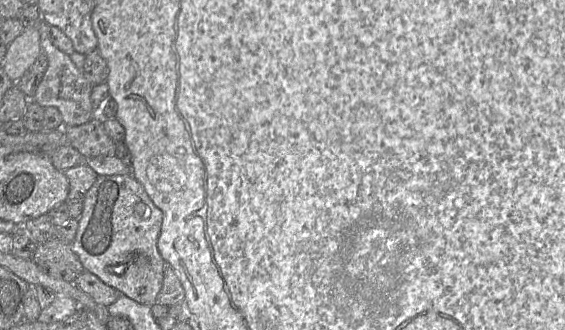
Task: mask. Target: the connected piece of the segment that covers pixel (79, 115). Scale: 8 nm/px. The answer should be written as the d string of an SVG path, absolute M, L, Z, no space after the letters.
M41 21L37 26L40 32L42 53L47 57L48 67L32 99L42 107L55 107L59 110L63 127L78 126L95 117L91 101L93 85L85 77L83 69L75 66L70 56L59 50L51 41L50 26Z

